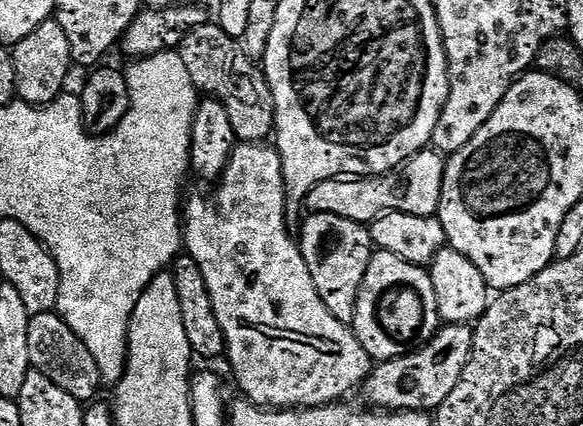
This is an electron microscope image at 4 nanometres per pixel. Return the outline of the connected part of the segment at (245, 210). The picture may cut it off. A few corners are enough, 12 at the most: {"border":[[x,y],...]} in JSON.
{"border":[[279,149],[186,197],[225,360],[264,410],[320,408],[373,361],[287,229]]}

